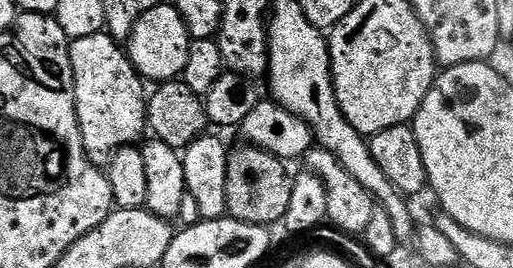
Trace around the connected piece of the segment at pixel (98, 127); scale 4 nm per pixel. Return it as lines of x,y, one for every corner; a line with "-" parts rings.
106,30
93,33
93,37
72,39
69,57
73,65
75,108
83,148
92,163
103,165
119,148
138,144
144,138
148,130
148,96
145,91
143,95
145,83
128,59
120,40
108,35

